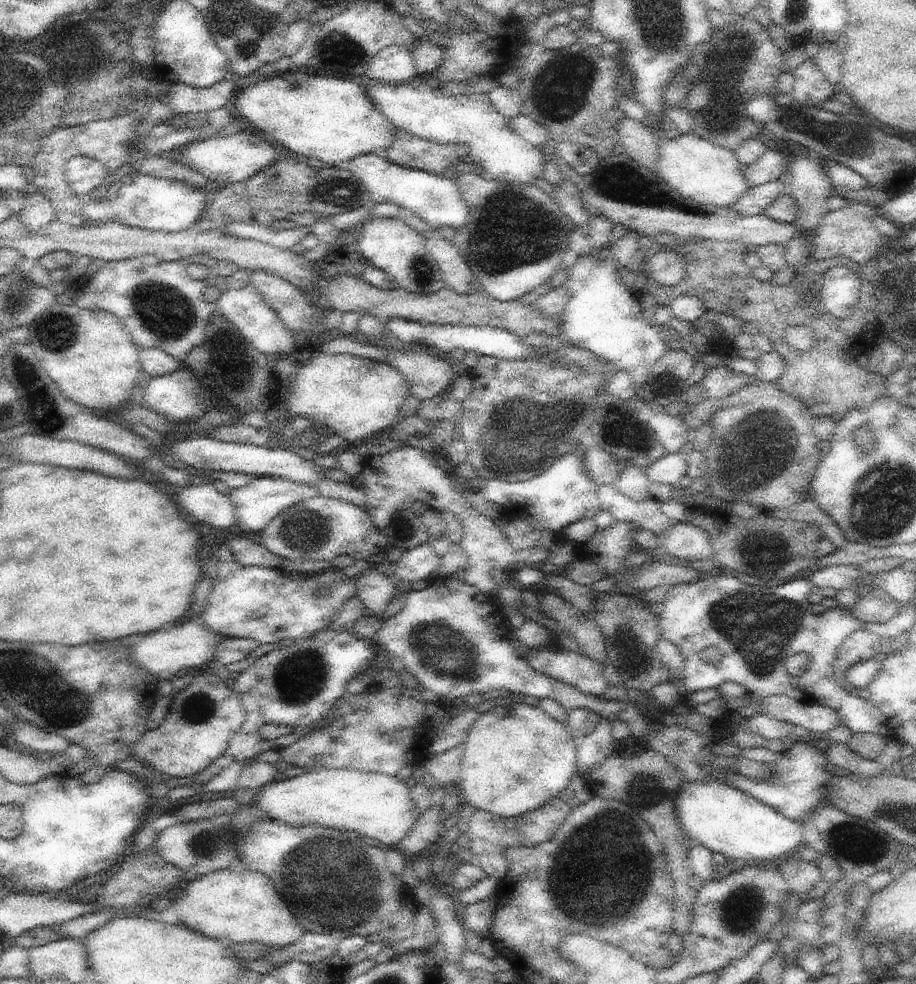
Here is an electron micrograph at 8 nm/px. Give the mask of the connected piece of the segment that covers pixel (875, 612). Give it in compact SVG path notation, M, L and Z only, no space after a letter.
M874 587L864 598L858 600L852 615L864 623L886 623L899 612L900 605L884 590Z

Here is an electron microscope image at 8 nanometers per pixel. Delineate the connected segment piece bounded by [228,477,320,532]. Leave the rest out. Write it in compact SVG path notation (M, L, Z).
M256 477L253 482L232 491L228 496L235 505L240 528L250 532L262 532L277 515L285 512L288 508L294 507L297 503L311 500L319 495L317 487L279 477Z

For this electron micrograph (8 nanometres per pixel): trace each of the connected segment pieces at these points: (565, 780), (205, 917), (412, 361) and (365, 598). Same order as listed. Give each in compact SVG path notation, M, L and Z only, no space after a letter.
M500 702L498 707L481 714L464 744L466 750L461 761L460 792L466 811L477 808L503 818L523 816L564 792L572 777L578 774L578 741L566 726L551 718L539 706Z
M240 861L225 870L206 874L198 881L190 880L183 884L172 897L176 901L173 905L176 906L178 916L182 918L186 928L221 941L235 944L261 943L272 948L286 947L301 940L306 932L288 909L272 880L260 872L247 868Z
M394 348L385 349L390 357L391 365L406 378L411 395L416 396L420 401L432 399L435 396L441 397L452 389L453 382L460 375L438 354L432 354L432 352L426 352L426 350L412 350L412 352L406 354L404 350L398 350L398 348L396 350Z
M374 568L366 570L360 578L357 578L356 595L374 616L382 619L386 607L398 593L398 585L393 577L386 577Z

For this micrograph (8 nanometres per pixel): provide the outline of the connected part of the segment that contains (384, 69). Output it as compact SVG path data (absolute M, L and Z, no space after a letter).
M396 44L385 47L373 57L366 75L370 79L384 80L385 83L396 85L420 77L412 51Z

